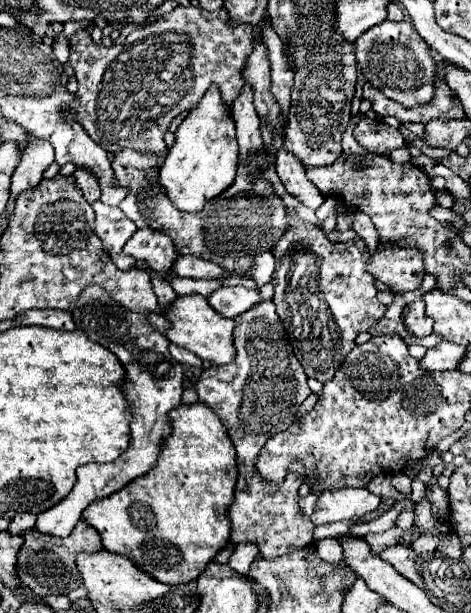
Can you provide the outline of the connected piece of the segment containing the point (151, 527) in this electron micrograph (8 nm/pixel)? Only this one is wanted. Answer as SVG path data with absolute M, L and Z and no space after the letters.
M179 404L179 408L169 412L169 420L171 434L165 436L155 466L119 492L91 502L83 510L81 520L99 532L105 550L127 556L151 578L163 584L187 584L197 580L203 574L203 568L229 542L231 524L227 520L227 508L237 480L237 462L225 426L205 404Z

